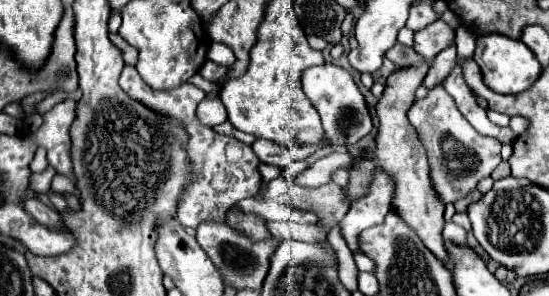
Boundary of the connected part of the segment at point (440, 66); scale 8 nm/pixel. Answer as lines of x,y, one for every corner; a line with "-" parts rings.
449,47
449,49
445,49
441,55
437,55
437,57
433,59
431,69
429,69
429,73
427,73
425,81
423,81
423,85
425,85
427,89
433,89
433,87
437,87
437,83
441,85
441,83
445,81
445,77
451,73
451,69
453,69
455,63
457,63
455,53
457,53
455,47

